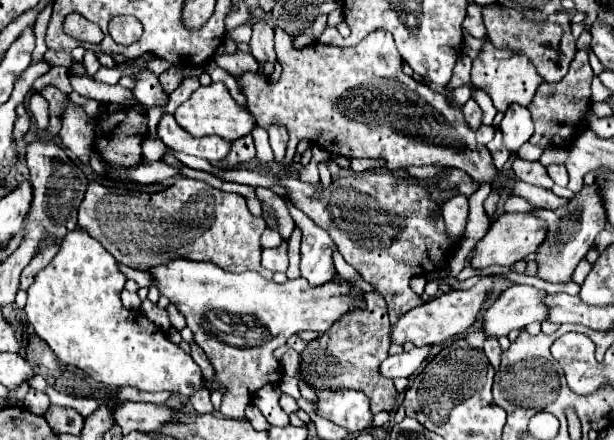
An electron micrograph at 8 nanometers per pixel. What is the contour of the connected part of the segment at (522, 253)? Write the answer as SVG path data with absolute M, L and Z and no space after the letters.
M501 214L491 224L491 230L477 242L475 246L475 258L471 260L473 268L487 268L493 264L501 266L513 266L515 262L531 256L537 252L537 248L545 242L545 236L549 232L549 226L535 214Z

